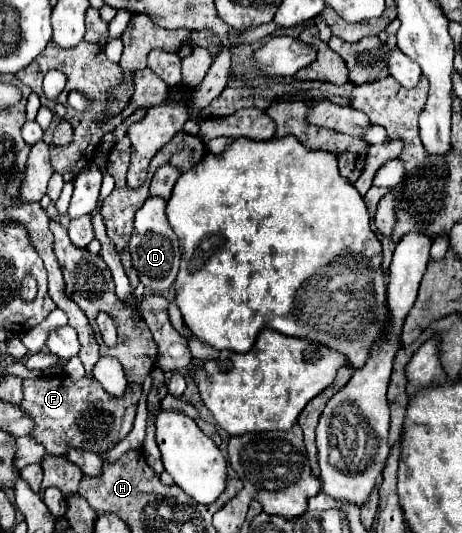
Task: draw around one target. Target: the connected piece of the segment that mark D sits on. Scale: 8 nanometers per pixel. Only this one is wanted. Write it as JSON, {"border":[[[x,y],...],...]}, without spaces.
{"border":[[[149,197],[143,207],[135,213],[135,233],[129,239],[129,253],[133,269],[139,275],[139,281],[145,285],[145,289],[153,295],[161,295],[169,291],[175,283],[177,271],[179,271],[179,239],[175,231],[171,229],[167,215],[165,215],[165,201],[161,197]]]}

